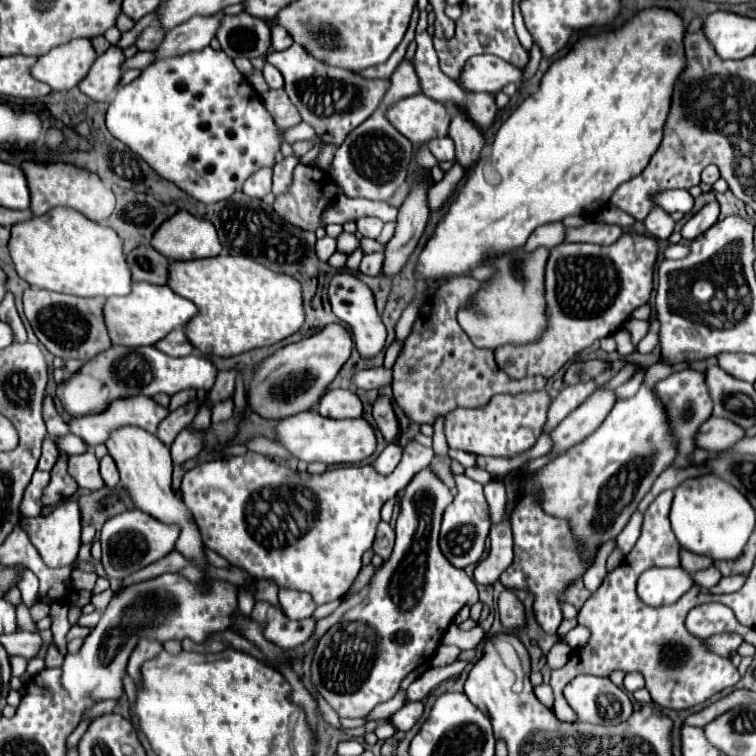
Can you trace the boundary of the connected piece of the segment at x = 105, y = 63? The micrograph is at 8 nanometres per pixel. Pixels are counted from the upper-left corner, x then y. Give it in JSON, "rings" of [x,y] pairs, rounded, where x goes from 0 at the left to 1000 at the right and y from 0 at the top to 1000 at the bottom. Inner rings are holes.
{"rings":[[[147,61],[139,71],[134,71],[126,79],[118,98],[104,111],[107,122],[123,130],[126,135],[142,135],[142,130],[157,114],[163,82],[165,82],[163,66],[157,61]]]}

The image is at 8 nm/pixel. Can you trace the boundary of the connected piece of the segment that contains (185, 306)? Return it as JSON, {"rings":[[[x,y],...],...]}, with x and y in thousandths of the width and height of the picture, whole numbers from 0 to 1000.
{"rings":[[[176,373],[168,392],[142,394],[136,405],[136,421],[144,437],[147,455],[152,458],[200,458],[218,447],[234,431],[245,431],[261,415],[261,405],[247,394],[231,389],[221,378],[202,378],[197,373]]]}

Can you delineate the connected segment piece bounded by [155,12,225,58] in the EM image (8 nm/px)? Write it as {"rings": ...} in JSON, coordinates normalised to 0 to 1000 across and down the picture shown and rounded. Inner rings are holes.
{"rings":[[[295,16],[279,19],[279,21],[258,21],[231,37],[226,37],[221,42],[218,53],[213,56],[213,61],[205,66],[208,77],[234,74],[234,71],[274,63],[290,40],[295,21],[298,21]]]}

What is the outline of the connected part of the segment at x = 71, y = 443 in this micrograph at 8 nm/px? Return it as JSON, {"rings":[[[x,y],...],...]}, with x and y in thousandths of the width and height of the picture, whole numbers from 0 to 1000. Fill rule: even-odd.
{"rings":[[[86,577],[86,579],[75,579],[73,585],[75,585],[75,593],[86,595],[89,601],[110,601],[118,595],[104,577]]]}

